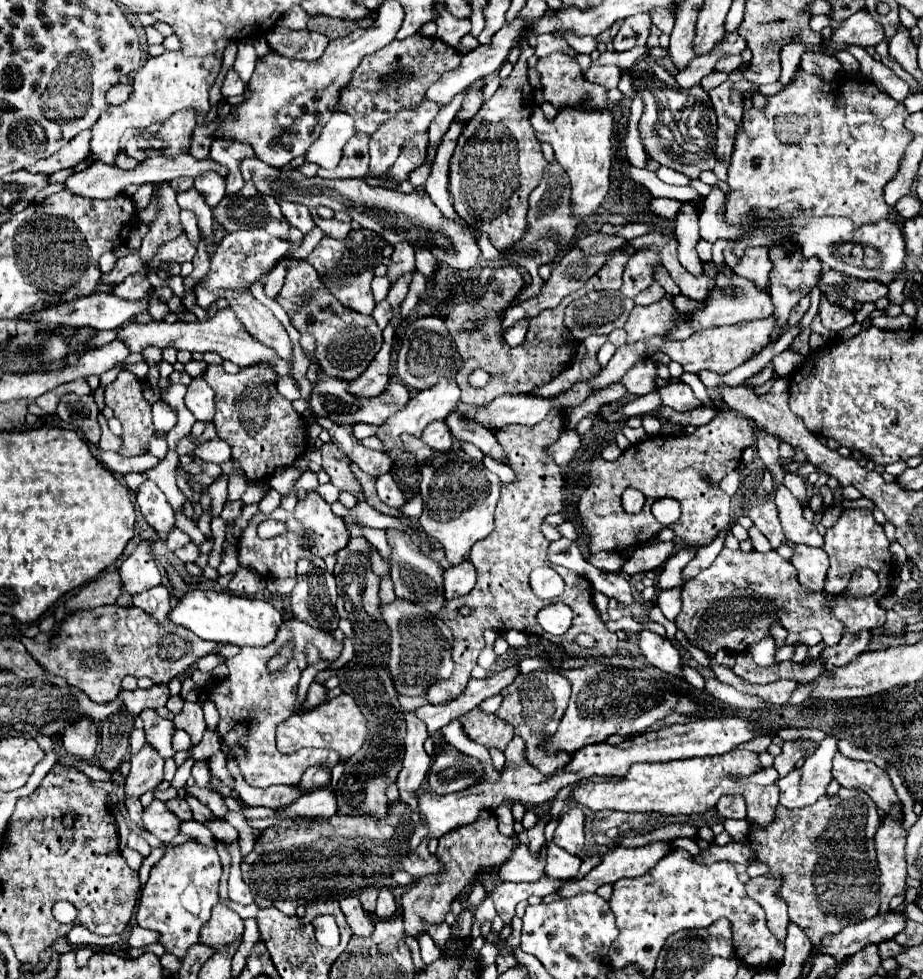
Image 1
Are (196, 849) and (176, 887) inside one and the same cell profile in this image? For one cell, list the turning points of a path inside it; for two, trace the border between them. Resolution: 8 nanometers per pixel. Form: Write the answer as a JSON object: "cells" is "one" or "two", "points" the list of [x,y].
{"cells":"one","points":[[183,870]]}

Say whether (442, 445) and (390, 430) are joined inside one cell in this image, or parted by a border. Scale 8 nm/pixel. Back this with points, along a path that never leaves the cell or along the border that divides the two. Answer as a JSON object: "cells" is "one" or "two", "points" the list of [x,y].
{"cells":"two","points":[[421,438],[421,435],[423,434],[423,431],[426,429],[426,426],[428,426],[428,424],[431,424],[435,421],[446,421]]}

